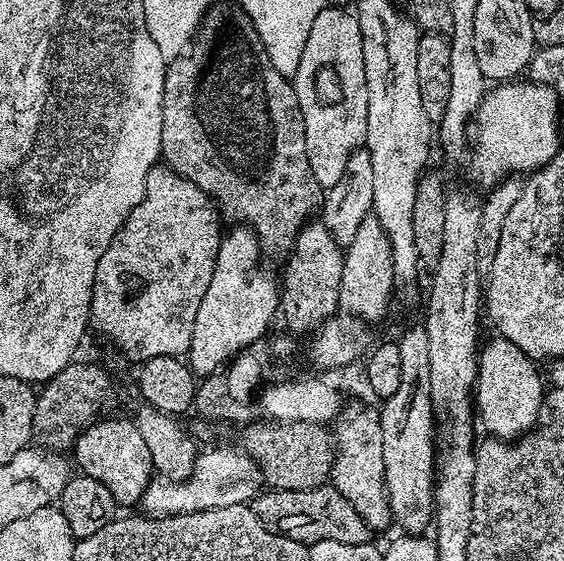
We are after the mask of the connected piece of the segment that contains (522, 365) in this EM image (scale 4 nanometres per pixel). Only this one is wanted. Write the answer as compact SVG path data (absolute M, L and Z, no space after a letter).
M492 335L485 345L483 342L476 363L474 409L479 424L481 421L488 432L485 434L510 441L536 428L542 417L546 392L545 378L536 370L536 365L537 362L510 343L510 339Z

